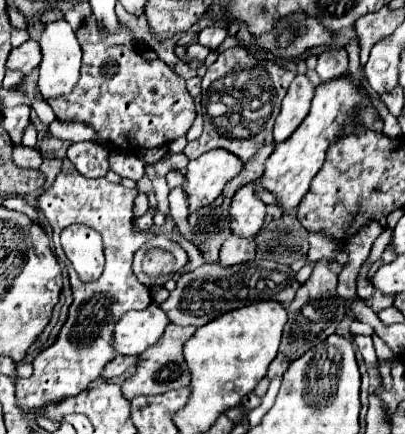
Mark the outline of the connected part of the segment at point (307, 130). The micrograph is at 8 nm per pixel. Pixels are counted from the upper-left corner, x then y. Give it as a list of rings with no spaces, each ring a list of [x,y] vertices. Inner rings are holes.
[[[349,43],[347,47],[349,53],[349,63],[351,63],[351,79],[333,79],[331,83],[323,83],[317,87],[313,105],[305,121],[297,127],[297,131],[283,143],[275,145],[275,151],[269,155],[265,163],[265,173],[263,173],[263,187],[275,195],[275,205],[281,207],[283,211],[293,209],[299,205],[303,195],[309,191],[311,179],[319,173],[325,161],[325,153],[339,135],[351,131],[355,123],[363,123],[365,127],[371,127],[373,131],[383,129],[383,119],[379,119],[379,113],[371,105],[369,99],[363,99],[359,95],[359,87],[363,83],[363,73],[359,65],[359,45]]]

